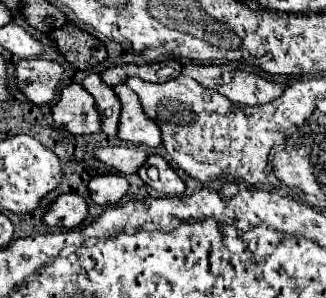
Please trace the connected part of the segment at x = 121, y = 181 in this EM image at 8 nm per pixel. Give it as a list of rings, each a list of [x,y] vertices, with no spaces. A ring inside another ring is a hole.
[[[102,174],[102,176],[94,176],[88,182],[88,194],[96,204],[116,204],[126,190],[130,188],[126,178],[116,176],[116,174]]]

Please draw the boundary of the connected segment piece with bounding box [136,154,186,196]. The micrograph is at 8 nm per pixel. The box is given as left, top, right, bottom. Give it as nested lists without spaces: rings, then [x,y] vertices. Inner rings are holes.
[[[150,154],[148,158],[146,158],[146,162],[144,162],[144,166],[140,166],[140,170],[136,172],[148,186],[152,186],[154,190],[158,190],[158,192],[162,192],[162,194],[168,194],[168,196],[180,196],[180,194],[184,194],[184,190],[186,190],[186,186],[184,186],[184,182],[182,182],[182,178],[168,166],[168,162],[162,158],[162,156],[158,156],[158,154]],[[148,166],[156,166],[158,168],[158,180],[150,180],[148,176],[146,176],[146,168]]]

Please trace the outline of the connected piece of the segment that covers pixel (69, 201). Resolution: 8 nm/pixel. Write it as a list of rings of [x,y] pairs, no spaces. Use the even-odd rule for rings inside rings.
[[[60,194],[42,216],[46,226],[58,226],[58,228],[76,228],[82,224],[82,220],[88,214],[88,204],[78,194]]]

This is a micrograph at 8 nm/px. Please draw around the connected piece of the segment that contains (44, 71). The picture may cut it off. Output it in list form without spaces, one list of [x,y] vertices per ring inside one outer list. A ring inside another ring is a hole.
[[[28,58],[16,64],[16,88],[28,98],[28,102],[42,106],[54,98],[56,86],[62,78],[62,66],[58,62]]]

